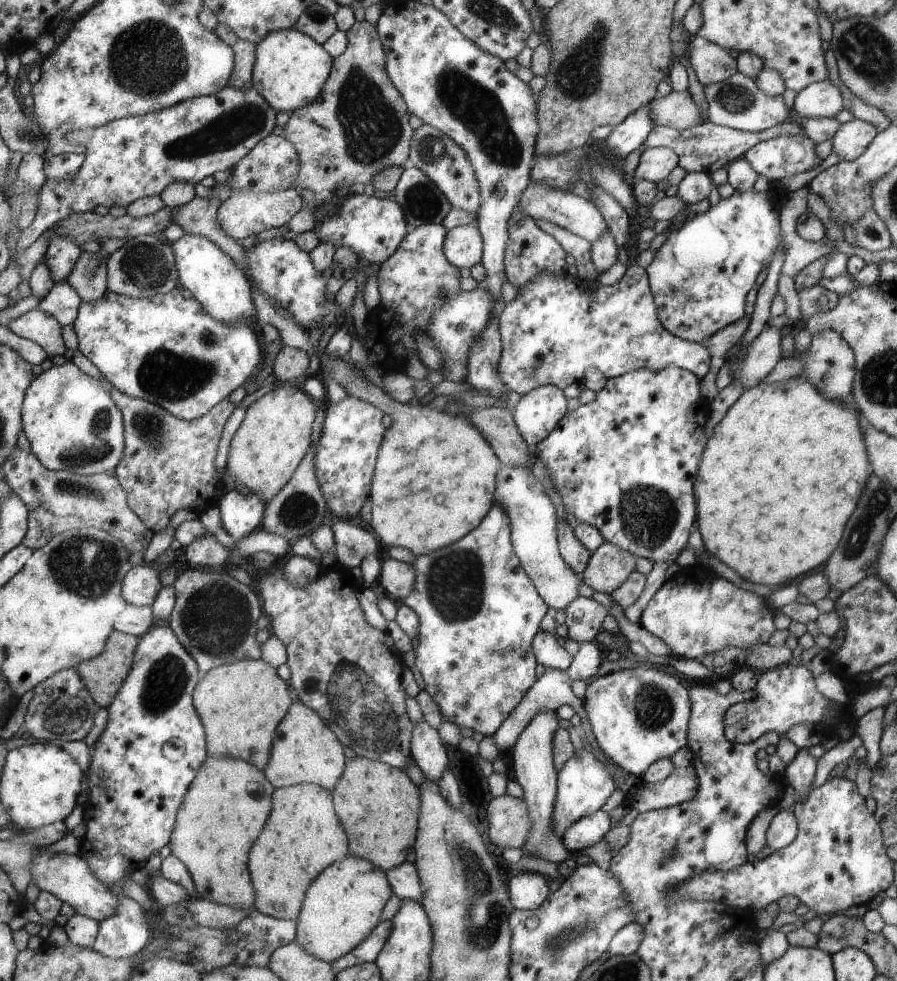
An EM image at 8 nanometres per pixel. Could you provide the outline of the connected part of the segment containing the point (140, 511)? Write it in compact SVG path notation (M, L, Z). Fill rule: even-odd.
M116 387L111 394L123 414L127 440L125 458L113 472L127 490L133 512L148 528L153 533L163 532L182 508L191 508L199 516L213 506L219 507L225 496L225 484L217 474L216 459L236 401L225 398L204 416L189 421L176 418L159 404L129 397Z

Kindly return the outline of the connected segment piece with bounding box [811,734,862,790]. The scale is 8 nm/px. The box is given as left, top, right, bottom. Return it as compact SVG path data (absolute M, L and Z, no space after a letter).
M853 734L849 740L837 743L832 749L817 759L815 777L811 785L813 790L826 782L825 780L834 766L842 764L843 761L848 762L853 759L856 748L860 746L862 746L860 737Z

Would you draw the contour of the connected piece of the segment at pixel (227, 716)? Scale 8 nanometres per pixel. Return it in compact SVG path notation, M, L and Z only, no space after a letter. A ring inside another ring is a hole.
M259 659L237 660L204 674L194 693L194 704L198 708L201 721L204 722L208 742L209 756L233 756L255 764L265 770L271 756L271 746L277 734L277 726L288 716L292 708L289 684L277 674L277 668Z

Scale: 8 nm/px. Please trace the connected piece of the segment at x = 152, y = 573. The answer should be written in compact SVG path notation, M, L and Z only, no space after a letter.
M141 565L125 576L122 593L128 604L153 607L163 588L161 573L151 566Z

